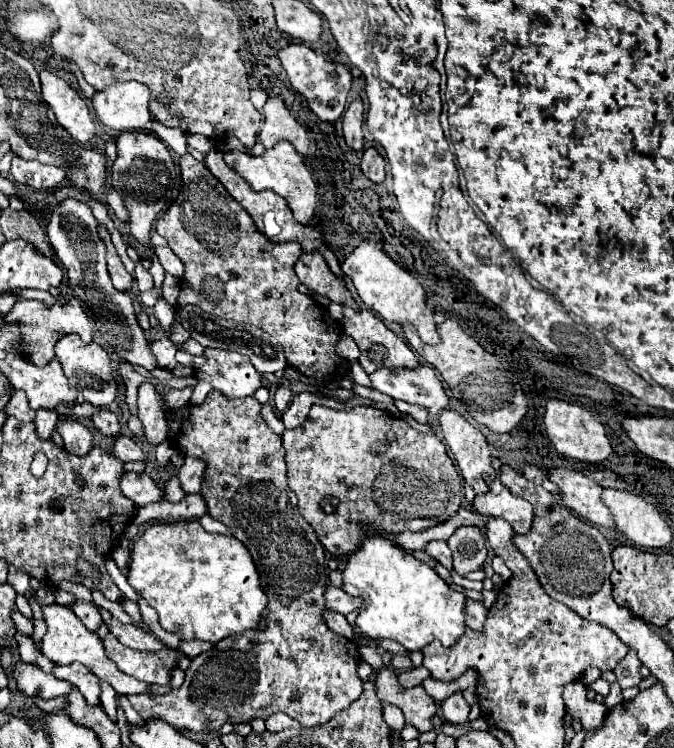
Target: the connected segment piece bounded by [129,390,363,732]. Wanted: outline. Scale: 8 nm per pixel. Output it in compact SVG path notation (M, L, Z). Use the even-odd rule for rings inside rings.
M211 390L205 402L199 406L191 404L183 408L171 408L163 400L163 412L169 426L167 442L183 456L193 456L205 462L207 468L201 484L201 496L207 504L207 514L213 520L223 522L231 534L249 548L269 604L267 612L263 612L263 628L229 636L213 644L211 654L207 650L193 658L191 666L187 668L185 682L177 690L165 696L129 696L129 702L145 718L159 716L173 724L173 728L189 728L193 732L217 732L223 722L239 724L251 722L255 718L267 720L275 712L285 712L307 728L325 724L335 712L347 708L361 694L363 682L357 676L359 650L353 640L331 632L323 620L325 588L329 584L325 550L313 528L309 528L305 518L299 514L297 496L287 486L287 466L283 460L285 450L281 446L281 436L277 436L261 418L261 404L255 398L229 400L217 390Z

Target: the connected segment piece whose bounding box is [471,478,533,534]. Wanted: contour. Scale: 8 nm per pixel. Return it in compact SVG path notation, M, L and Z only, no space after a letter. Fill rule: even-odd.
M499 478L489 482L487 494L475 496L475 500L471 502L471 508L477 514L507 520L515 534L527 534L533 522L533 506L527 500L513 496L509 488L501 484Z

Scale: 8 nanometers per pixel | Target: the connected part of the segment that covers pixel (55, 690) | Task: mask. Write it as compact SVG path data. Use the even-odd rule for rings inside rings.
M17 662L11 670L17 690L21 690L25 696L37 696L37 698L57 698L57 696L69 696L73 692L73 684L67 684L67 680L59 680L53 674L43 672L35 664Z

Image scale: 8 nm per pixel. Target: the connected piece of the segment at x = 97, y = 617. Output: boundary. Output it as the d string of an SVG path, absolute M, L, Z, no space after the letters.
M77 600L75 604L73 604L73 612L75 612L75 616L85 624L85 628L87 630L97 630L99 628L99 624L103 622L103 618L101 618L101 614L99 614L99 610L97 610L97 606L93 604L93 602L83 602L83 600Z

